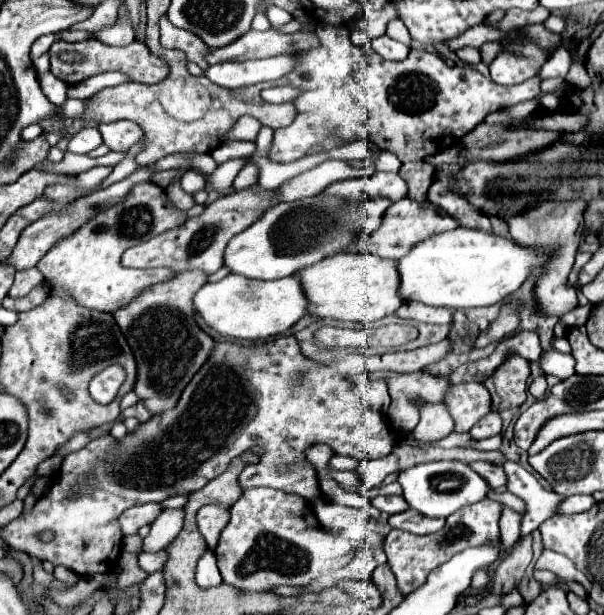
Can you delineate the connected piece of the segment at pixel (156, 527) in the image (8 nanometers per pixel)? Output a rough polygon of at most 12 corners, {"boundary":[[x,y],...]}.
{"boundary":[[164,509],[144,539],[162,551],[180,533],[184,509]]}

